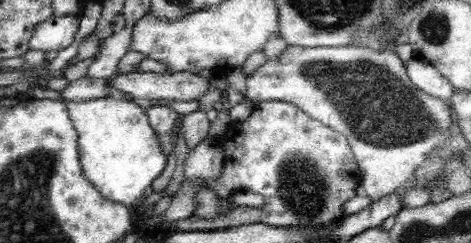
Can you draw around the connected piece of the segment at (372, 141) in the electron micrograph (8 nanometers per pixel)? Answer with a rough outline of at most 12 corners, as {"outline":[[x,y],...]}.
{"outline":[[288,46],[248,100],[347,138],[371,203],[452,138],[395,50]]}

